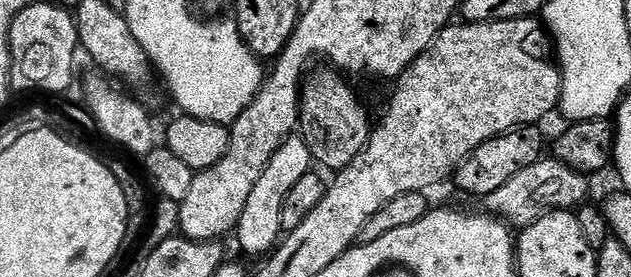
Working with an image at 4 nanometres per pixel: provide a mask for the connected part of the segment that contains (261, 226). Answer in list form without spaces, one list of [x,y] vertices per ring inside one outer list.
[[[290,137],[284,140],[273,152],[259,181],[255,181],[255,189],[251,189],[251,197],[247,197],[247,205],[243,205],[243,213],[235,228],[237,243],[247,254],[265,257],[272,252],[282,234],[279,213],[283,209],[283,197],[291,193],[295,181],[299,181],[299,177],[307,174],[313,166],[313,154],[300,137]]]

